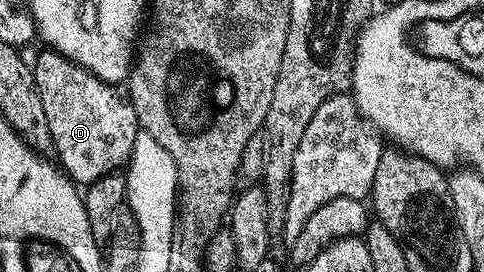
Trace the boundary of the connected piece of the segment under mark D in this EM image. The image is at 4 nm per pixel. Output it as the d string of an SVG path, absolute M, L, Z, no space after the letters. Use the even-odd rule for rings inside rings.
M44 48L41 51L36 62L31 63L32 75L36 81L38 96L42 96L42 109L46 111L52 150L60 157L58 162L64 173L77 184L87 184L127 167L128 159L132 157L136 135L141 133L131 102L121 91L120 94L116 91L119 89L113 83L103 82L74 60L62 56L51 48Z

